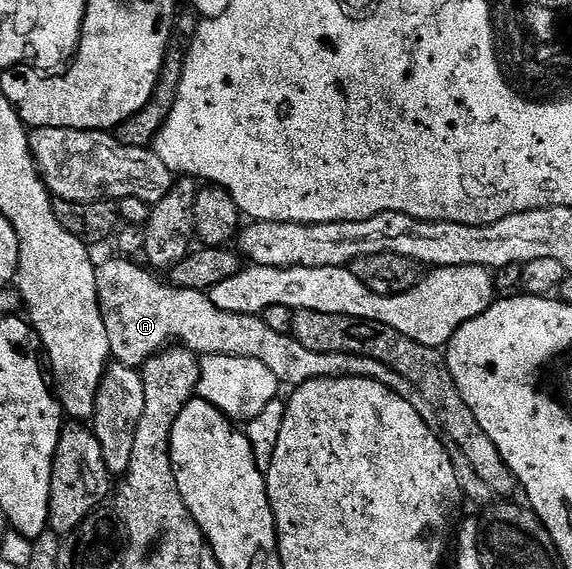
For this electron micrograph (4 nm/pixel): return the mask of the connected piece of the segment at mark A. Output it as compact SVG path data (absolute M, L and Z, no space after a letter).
M130 257L117 258L106 259L97 264L96 285L98 304L104 317L104 325L108 329L110 354L119 363L138 369L167 347L181 345L202 357L231 355L255 359L268 365L268 369L276 373L279 384L282 385L340 377L364 377L380 381L380 385L384 385L389 391L397 391L399 395L409 397L410 404L417 411L427 410L426 402L421 395L415 393L413 384L402 379L396 369L384 365L384 361L348 353L316 353L312 349L304 349L304 345L300 345L300 341L296 341L293 335L272 330L261 315L228 313L224 309L216 309L207 292L173 285L162 287L161 281L154 276L157 274L141 262L138 264L138 261Z

